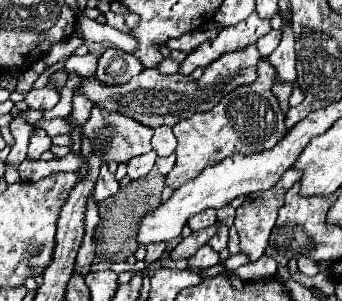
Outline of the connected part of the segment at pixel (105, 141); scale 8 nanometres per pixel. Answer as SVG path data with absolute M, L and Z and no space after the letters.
M94 105L90 113L92 113L90 119L82 125L82 133L92 141L92 153L100 153L104 163L110 163L110 161L127 163L140 153L148 153L152 150L151 139L154 131L148 129L146 125L130 117L124 117L116 111L104 111L98 105Z

